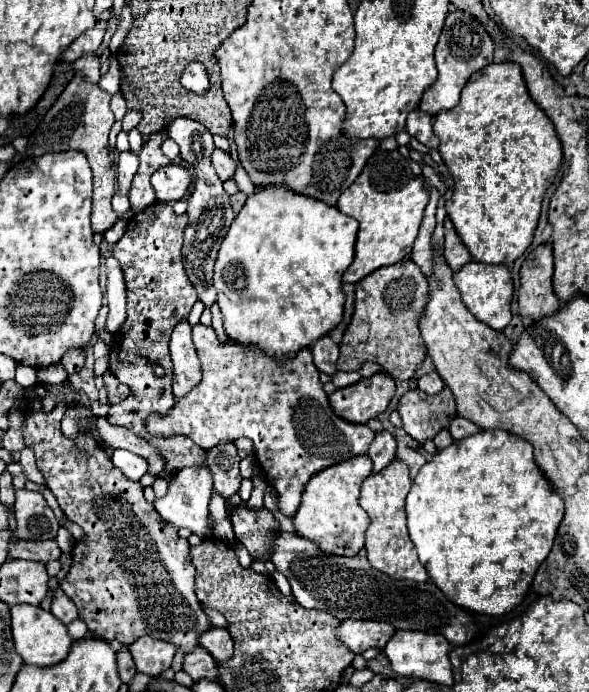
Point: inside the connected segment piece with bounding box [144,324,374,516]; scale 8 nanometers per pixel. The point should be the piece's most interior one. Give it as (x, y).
(279, 403)

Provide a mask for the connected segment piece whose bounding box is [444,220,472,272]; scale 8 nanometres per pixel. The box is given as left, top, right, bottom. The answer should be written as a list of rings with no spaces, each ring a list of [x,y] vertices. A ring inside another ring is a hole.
[[[444,220],[444,256],[448,260],[448,266],[456,272],[460,270],[466,262],[472,260],[468,248],[464,246],[464,242],[460,240],[460,236],[456,234],[456,228],[452,226],[452,220]]]

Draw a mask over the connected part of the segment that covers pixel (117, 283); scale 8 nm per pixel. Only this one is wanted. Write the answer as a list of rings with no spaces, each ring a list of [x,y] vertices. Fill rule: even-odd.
[[[112,256],[106,258],[106,300],[110,308],[106,328],[110,332],[116,332],[126,320],[126,288],[120,264]]]

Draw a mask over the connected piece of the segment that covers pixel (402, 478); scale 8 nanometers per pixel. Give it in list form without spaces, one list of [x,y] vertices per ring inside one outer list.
[[[394,458],[384,470],[380,470],[378,474],[370,474],[362,482],[360,506],[370,516],[370,526],[366,530],[366,550],[368,550],[368,560],[376,570],[400,580],[424,582],[428,578],[428,572],[420,564],[416,548],[412,540],[408,538],[408,530],[406,530],[404,500],[410,490],[410,484],[412,484],[412,478],[410,478],[408,464],[400,458]]]

